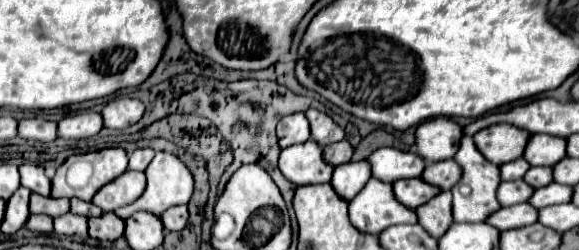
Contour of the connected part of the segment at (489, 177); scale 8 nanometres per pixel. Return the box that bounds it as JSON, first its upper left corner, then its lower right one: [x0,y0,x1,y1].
[451,135,501,223]

